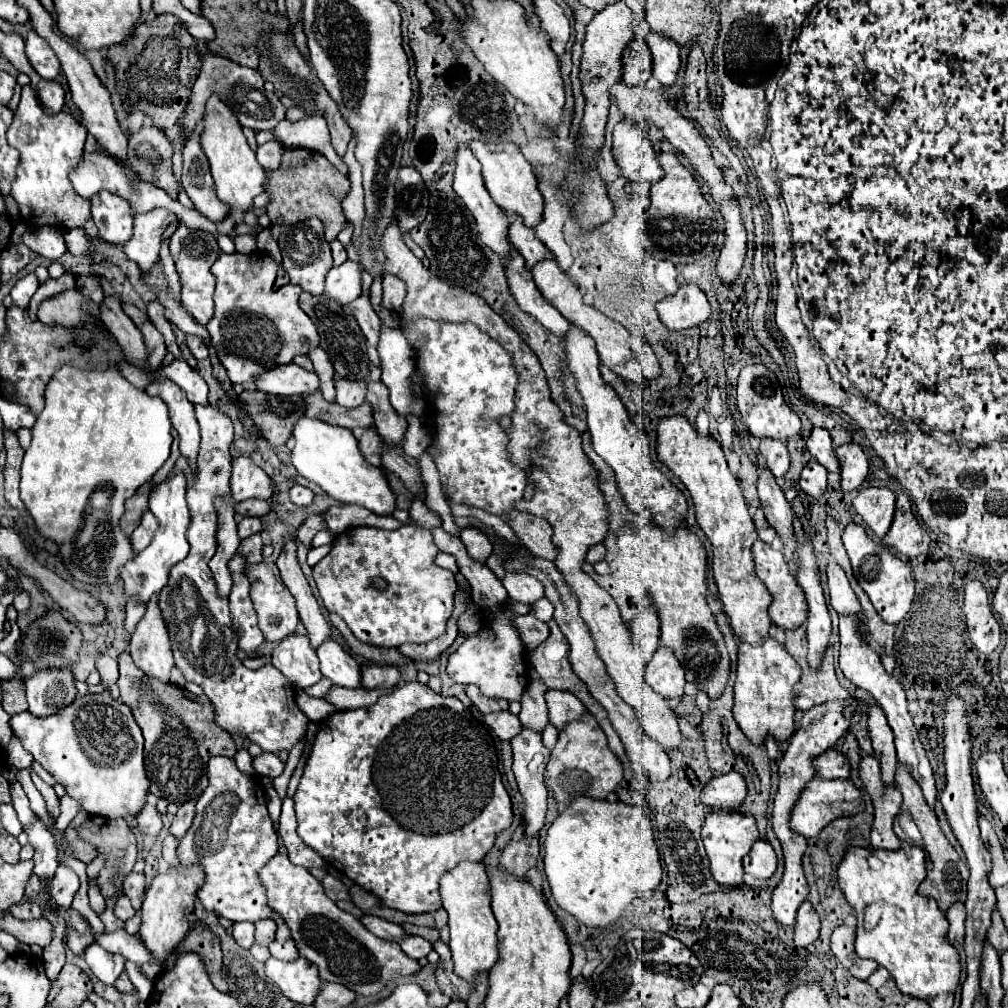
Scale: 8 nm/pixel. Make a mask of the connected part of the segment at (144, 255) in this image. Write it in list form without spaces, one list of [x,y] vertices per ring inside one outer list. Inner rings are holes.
[[[152,209],[148,213],[140,213],[134,217],[134,235],[132,239],[122,245],[124,253],[138,263],[140,269],[148,271],[156,261],[160,253],[162,233],[172,223],[180,223],[178,215],[166,209]]]

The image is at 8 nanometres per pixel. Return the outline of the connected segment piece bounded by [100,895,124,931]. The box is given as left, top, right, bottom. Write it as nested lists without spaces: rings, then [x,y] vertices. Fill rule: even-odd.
[[[116,895],[114,899],[106,899],[106,911],[104,911],[104,915],[100,917],[100,919],[102,919],[102,923],[106,925],[106,929],[108,929],[108,931],[124,929],[124,921],[116,919],[116,917],[114,917],[114,913],[112,913],[112,907],[114,907],[114,901],[116,901],[116,899],[118,899],[118,895]]]

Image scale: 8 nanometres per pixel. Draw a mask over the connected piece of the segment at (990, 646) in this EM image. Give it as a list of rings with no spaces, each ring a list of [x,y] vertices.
[[[976,579],[966,583],[963,611],[972,645],[980,653],[992,653],[1000,645],[1000,625],[988,605],[986,589]]]

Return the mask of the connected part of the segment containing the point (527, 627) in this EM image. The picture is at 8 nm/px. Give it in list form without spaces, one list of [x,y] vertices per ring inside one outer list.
[[[532,611],[528,615],[512,617],[512,623],[514,627],[518,627],[518,635],[522,637],[522,645],[526,647],[526,651],[532,651],[548,637],[548,625],[538,621]]]

